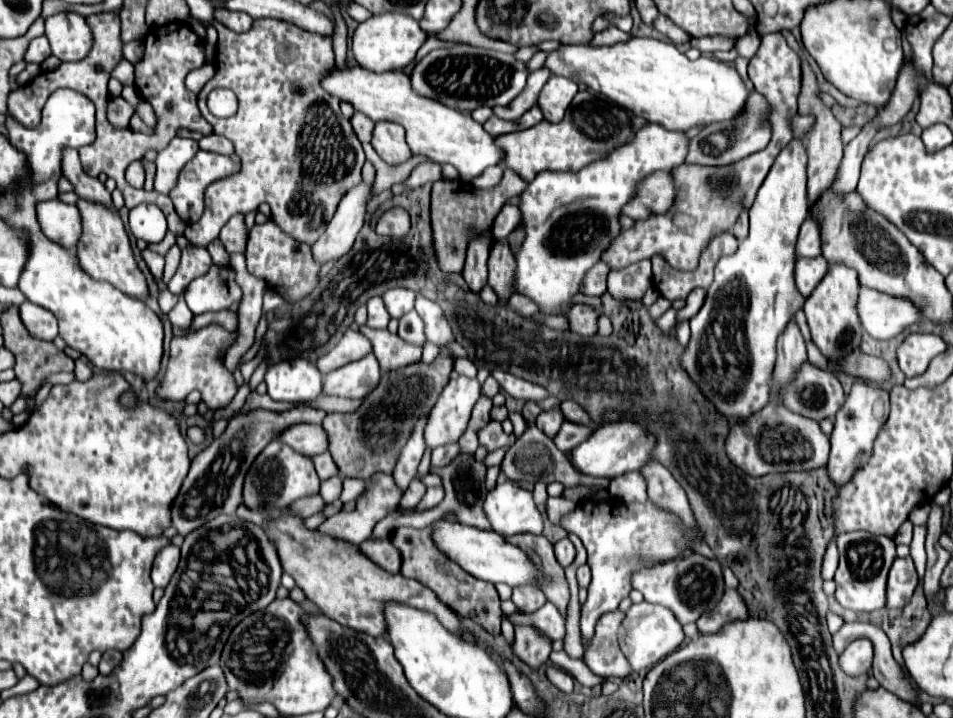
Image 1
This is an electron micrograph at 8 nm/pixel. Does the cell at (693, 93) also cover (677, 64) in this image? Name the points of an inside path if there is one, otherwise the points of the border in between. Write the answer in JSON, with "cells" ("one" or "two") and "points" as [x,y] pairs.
{"cells":"one","points":[[672,84]]}

